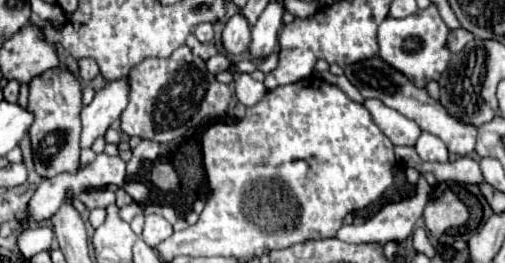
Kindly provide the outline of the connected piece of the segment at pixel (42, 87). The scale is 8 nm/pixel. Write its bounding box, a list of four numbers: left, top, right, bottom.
[29,67,83,177]

